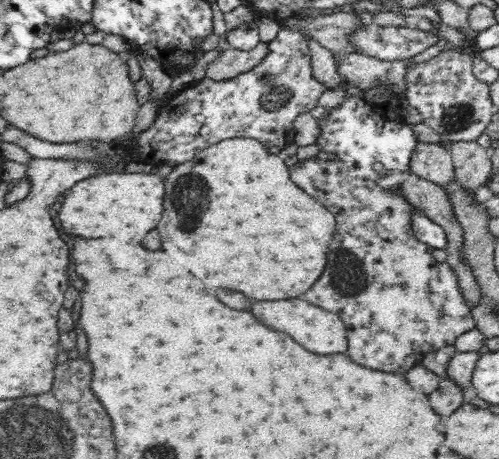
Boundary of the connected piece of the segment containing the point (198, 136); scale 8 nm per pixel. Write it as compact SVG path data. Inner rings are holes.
M281 28L276 38L271 41L270 50L260 64L225 81L214 81L205 77L168 99L162 100L152 126L144 129L138 136L130 134L130 136L120 138L120 144L126 144L130 148L134 156L132 160L146 162L152 166L169 164L172 168L192 160L198 152L211 144L231 138L253 138L259 140L271 153L283 154L285 146L292 141L294 120L302 113L310 113L317 106L321 94L324 94L327 89L324 83L312 76L311 50L306 44L305 36L292 28ZM278 86L284 86L284 90L290 92L287 98L288 104L286 104L288 108L292 108L290 112L266 110L260 102L260 98L266 92L272 92Z

